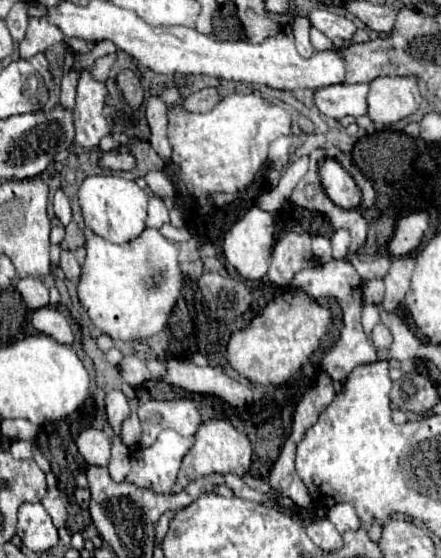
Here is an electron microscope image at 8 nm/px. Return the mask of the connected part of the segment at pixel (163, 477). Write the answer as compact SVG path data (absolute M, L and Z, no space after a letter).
M164 430L152 446L134 450L126 480L152 490L172 490L180 462L190 446L192 438L180 436L174 430Z

